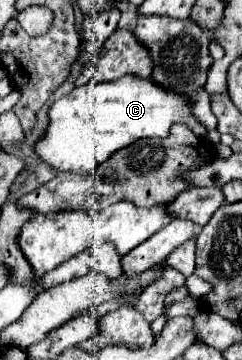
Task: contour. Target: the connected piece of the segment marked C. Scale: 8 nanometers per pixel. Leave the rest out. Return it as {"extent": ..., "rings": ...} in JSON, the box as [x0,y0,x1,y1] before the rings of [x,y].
{"extent":[36,77,208,173],"rings":[[[122,77],[108,83],[86,83],[74,87],[66,97],[54,101],[48,111],[50,125],[46,137],[36,145],[38,155],[58,171],[90,173],[114,151],[144,139],[168,137],[172,125],[180,123],[192,129],[198,137],[206,137],[208,129],[194,115],[192,97],[170,93],[152,79]]]}

